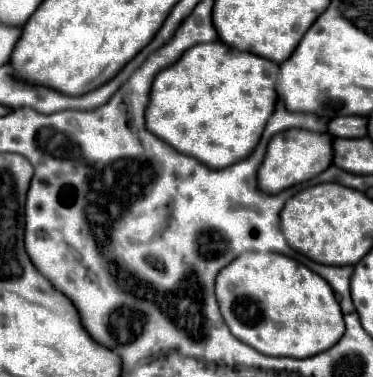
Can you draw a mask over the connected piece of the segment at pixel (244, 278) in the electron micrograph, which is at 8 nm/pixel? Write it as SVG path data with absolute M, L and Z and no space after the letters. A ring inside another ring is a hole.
M246 252L232 260L216 278L216 298L230 332L266 356L308 358L334 346L344 334L344 320L332 288L304 264L274 252Z

